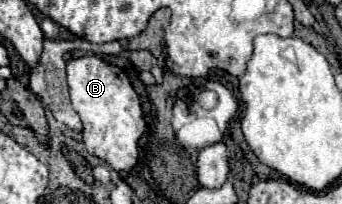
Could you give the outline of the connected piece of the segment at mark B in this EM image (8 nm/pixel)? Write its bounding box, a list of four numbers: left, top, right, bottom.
[65,54,145,171]

